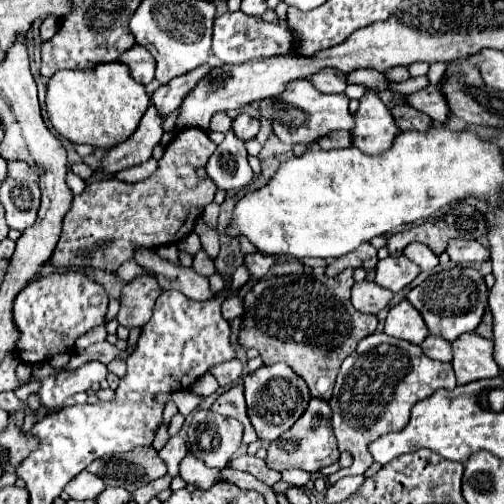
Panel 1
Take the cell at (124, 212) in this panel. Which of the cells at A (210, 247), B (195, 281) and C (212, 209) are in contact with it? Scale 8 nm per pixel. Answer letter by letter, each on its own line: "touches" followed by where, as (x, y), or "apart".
A: touches (196, 223)
B: touches (141, 250)
C: touches (204, 208)

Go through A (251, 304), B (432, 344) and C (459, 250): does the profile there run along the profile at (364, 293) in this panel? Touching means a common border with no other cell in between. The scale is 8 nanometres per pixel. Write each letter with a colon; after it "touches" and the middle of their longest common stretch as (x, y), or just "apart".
A: touches (354, 306)
B: apart
C: apart

